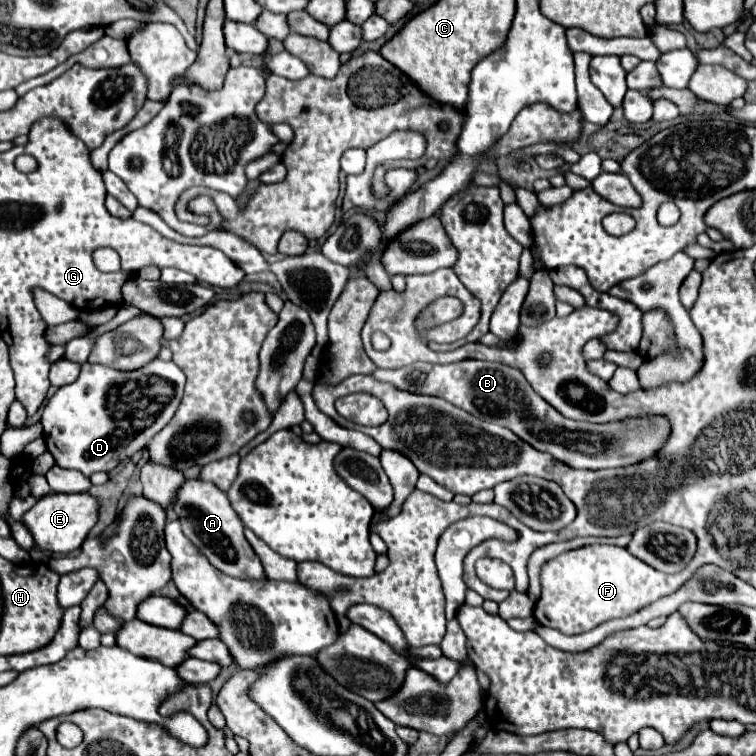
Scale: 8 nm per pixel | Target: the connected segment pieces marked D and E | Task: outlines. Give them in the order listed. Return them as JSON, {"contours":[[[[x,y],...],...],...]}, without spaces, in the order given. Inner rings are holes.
{"contours":[[[[153,360],[141,370],[113,370],[85,362],[73,384],[61,386],[45,404],[43,438],[59,468],[79,470],[85,476],[109,472],[125,458],[145,448],[149,440],[175,416],[183,398],[185,374],[173,364]]],[[[81,492],[81,494],[47,494],[29,512],[25,512],[23,524],[31,532],[35,546],[41,548],[43,552],[69,554],[73,550],[81,548],[89,530],[95,526],[97,508],[99,508],[97,500],[87,492]]]]}

